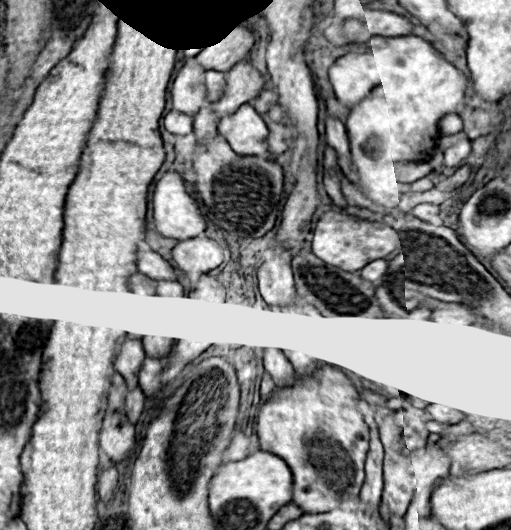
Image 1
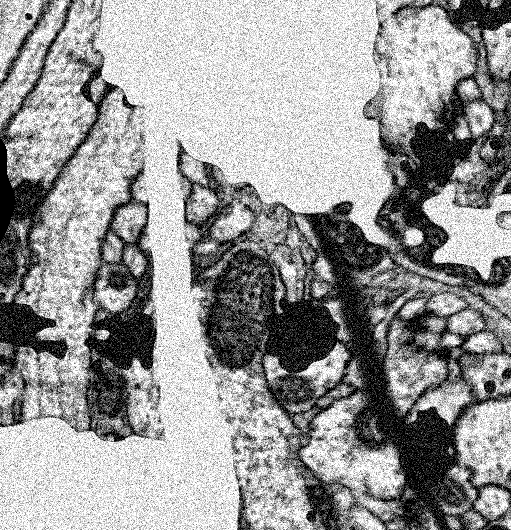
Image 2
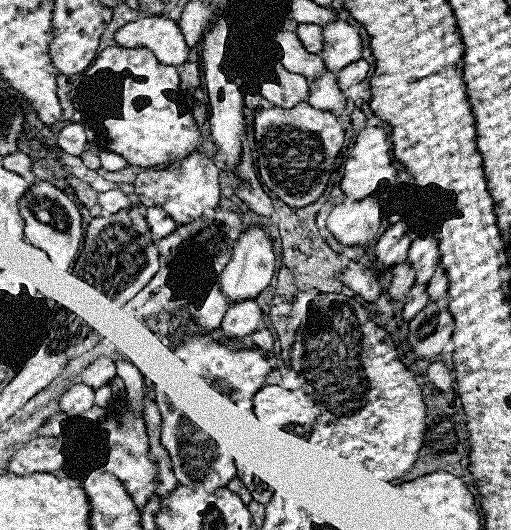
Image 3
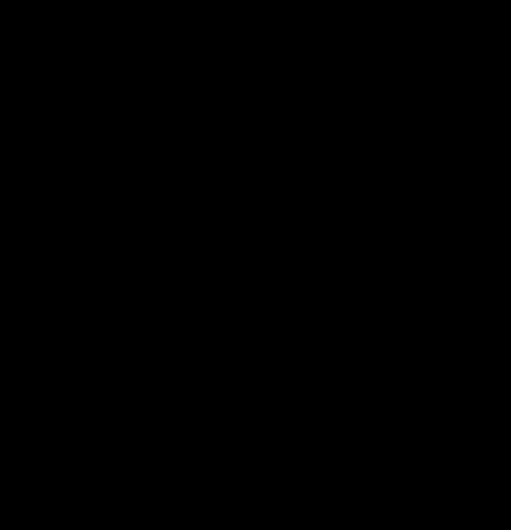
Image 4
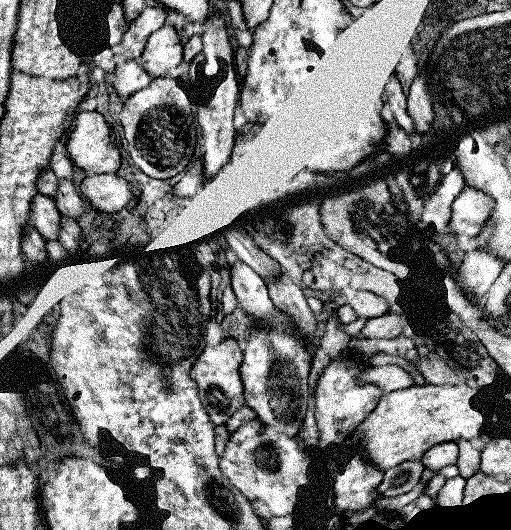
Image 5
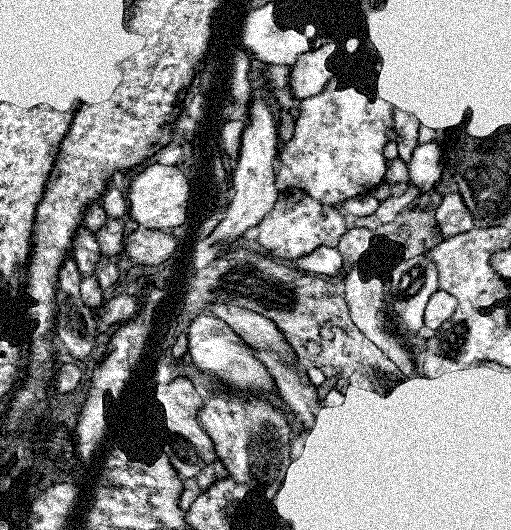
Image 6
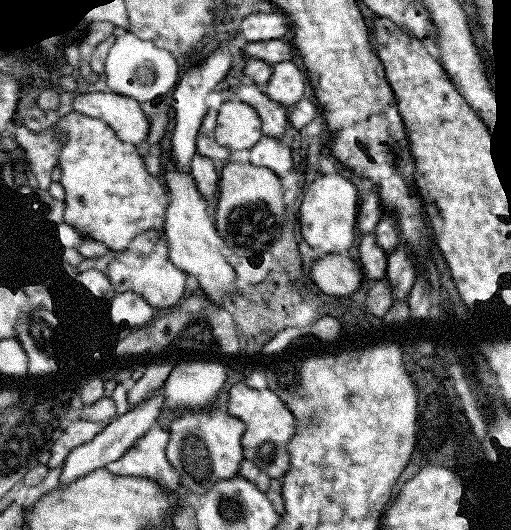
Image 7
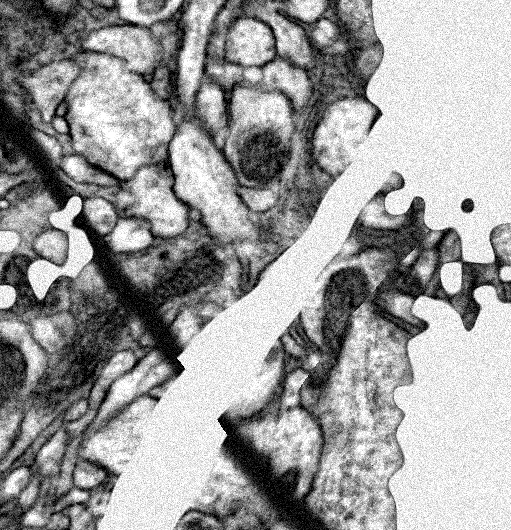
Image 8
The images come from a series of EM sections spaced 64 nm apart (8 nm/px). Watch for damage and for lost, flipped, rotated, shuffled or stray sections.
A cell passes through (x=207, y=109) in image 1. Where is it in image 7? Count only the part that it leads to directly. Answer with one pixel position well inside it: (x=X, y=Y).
(x=270, y=153)

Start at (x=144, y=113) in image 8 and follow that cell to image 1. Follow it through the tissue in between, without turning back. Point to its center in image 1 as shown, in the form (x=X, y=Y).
(x=393, y=93)

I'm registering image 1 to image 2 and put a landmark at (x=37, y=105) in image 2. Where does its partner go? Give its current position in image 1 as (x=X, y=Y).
(x=0, y=211)

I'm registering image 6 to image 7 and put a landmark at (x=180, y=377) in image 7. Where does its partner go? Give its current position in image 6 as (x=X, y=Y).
(x=256, y=370)

